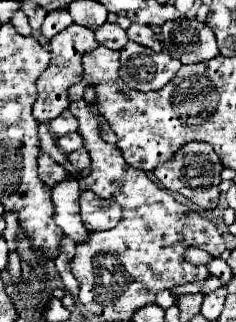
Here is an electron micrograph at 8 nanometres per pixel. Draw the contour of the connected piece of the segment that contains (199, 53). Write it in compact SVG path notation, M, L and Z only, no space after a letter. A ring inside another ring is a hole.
M172 20L162 26L164 52L182 64L196 64L218 56L216 38L210 26L198 20Z

